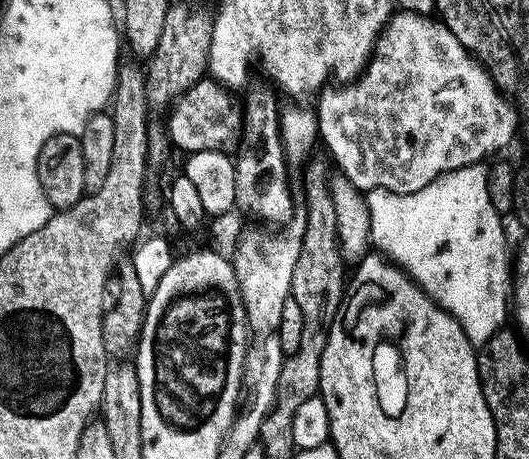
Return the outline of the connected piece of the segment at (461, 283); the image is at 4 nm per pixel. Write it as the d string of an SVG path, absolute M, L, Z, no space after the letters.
M481 164L451 169L437 176L423 190L411 194L395 194L382 188L370 188L365 196L369 208L369 232L374 249L387 254L414 284L422 288L435 303L459 322L463 334L480 346L502 331L505 307L511 304L511 248L505 245L502 213L491 206L487 194L488 171Z

